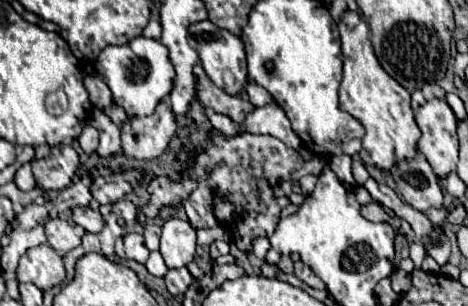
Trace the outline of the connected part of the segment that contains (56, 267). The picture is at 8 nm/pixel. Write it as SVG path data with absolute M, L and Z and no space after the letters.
M47 243L27 249L19 259L17 281L35 283L39 289L51 289L65 279L65 267L61 257Z

